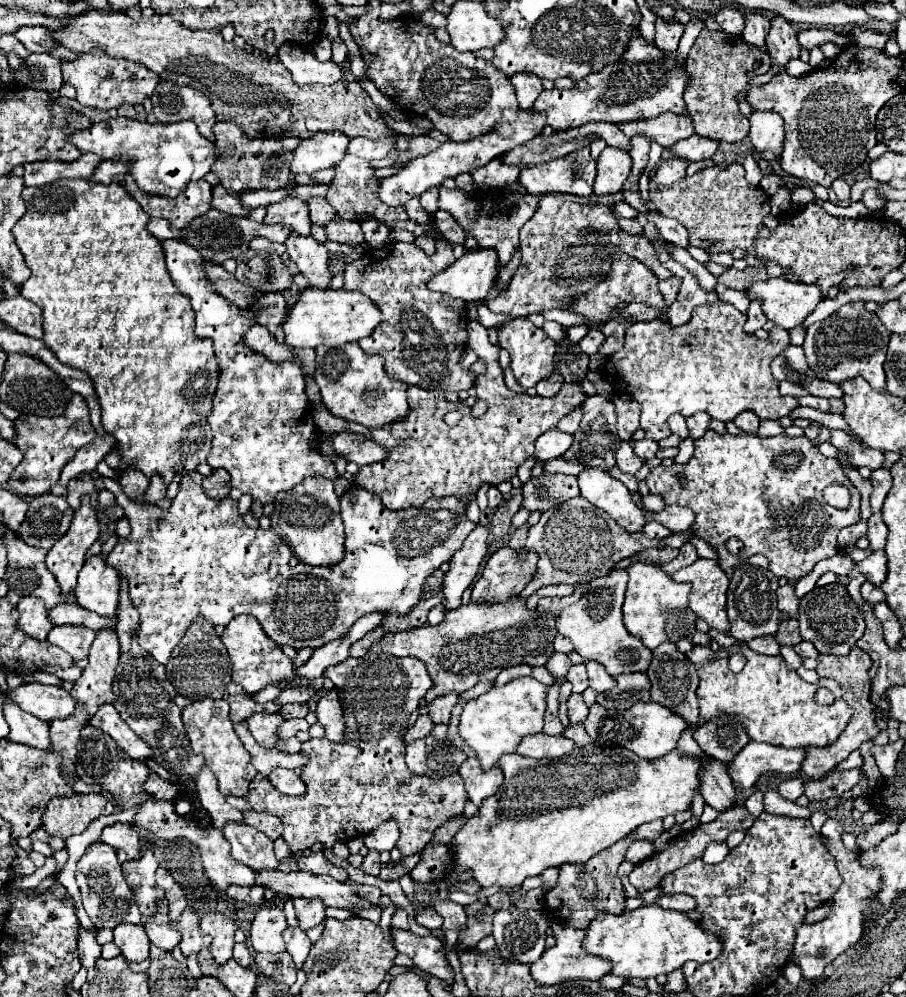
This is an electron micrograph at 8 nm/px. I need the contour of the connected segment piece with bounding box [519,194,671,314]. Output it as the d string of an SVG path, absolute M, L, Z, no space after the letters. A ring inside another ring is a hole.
M545 194L539 200L535 216L521 228L521 252L523 258L519 266L527 268L527 296L537 308L533 314L539 314L547 308L567 308L573 294L583 294L593 288L609 272L611 252L625 252L641 260L655 272L659 280L671 276L671 272L657 260L651 242L645 236L631 236L623 232L609 206L599 202L585 202L583 198L571 194ZM583 228L597 230L603 236L597 236L593 242L589 242L589 238L579 236Z

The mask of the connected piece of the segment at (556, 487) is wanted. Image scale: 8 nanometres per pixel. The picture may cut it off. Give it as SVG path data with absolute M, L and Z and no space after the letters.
M541 472L539 476L529 478L521 486L523 490L523 502L521 508L525 510L549 510L551 506L565 502L567 498L579 496L577 476L565 476L565 474L547 474Z

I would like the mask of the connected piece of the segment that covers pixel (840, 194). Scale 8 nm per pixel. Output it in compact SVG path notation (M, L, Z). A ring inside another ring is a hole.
M835 180L835 184L831 186L831 190L835 192L835 196L837 196L837 200L839 202L845 202L845 200L849 200L849 190L851 190L851 186L845 182L845 180Z

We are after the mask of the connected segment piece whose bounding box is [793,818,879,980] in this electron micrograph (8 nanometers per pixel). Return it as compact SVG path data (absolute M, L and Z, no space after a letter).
M827 818L827 822L821 828L821 834L829 838L829 852L835 856L837 870L841 872L843 884L833 896L833 910L831 914L817 922L817 924L803 924L797 930L797 938L793 944L793 960L801 968L805 980L813 980L823 976L823 970L835 960L835 956L841 956L851 944L857 944L863 936L863 910L865 902L879 890L879 872L877 870L865 870L857 862L857 854L847 850L841 842L841 836L845 832L845 824L839 818Z

